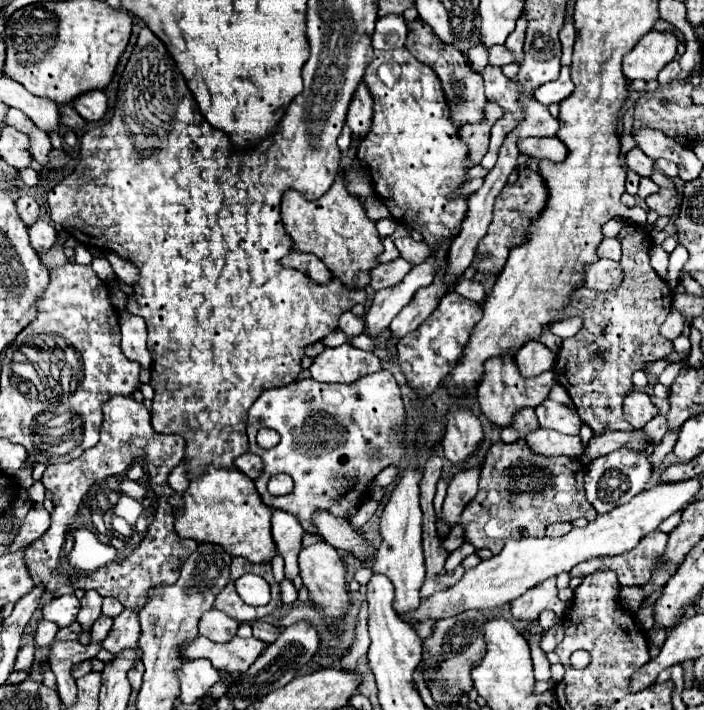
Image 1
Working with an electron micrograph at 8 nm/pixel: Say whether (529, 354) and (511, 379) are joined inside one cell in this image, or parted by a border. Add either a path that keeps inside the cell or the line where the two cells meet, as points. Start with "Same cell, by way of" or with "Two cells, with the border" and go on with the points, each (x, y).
Two cells, with the border (514, 357), (515, 364), (523, 378), (536, 378), (543, 372), (553, 371)

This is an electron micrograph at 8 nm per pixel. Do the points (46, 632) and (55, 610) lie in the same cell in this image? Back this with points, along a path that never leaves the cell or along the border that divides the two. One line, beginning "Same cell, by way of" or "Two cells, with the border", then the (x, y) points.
Two cells, with the border (44, 619), (50, 620), (52, 623), (57, 623), (57, 626), (60, 626), (60, 628)

